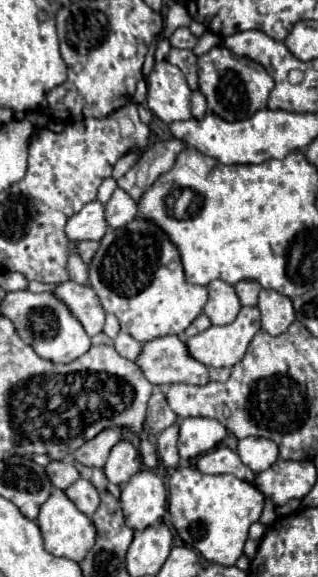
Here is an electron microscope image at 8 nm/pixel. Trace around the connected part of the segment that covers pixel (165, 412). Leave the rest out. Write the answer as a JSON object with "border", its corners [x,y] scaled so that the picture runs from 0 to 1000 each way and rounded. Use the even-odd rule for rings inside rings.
{"border":[[[487,679],[469,690],[469,707],[462,707],[462,724],[456,735],[487,745],[487,749],[513,749],[519,742],[531,742],[538,735],[557,731],[557,718],[531,707],[531,700],[519,700],[519,683],[513,679]]]}

